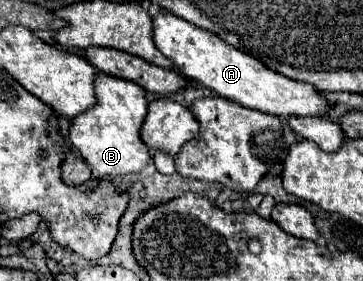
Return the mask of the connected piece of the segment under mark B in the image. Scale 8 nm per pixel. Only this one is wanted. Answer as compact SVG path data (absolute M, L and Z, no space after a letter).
M99 73L95 79L97 105L75 117L69 127L69 139L79 157L91 169L93 181L111 181L123 175L143 171L151 161L151 149L141 141L141 127L147 115L147 93L137 83Z

